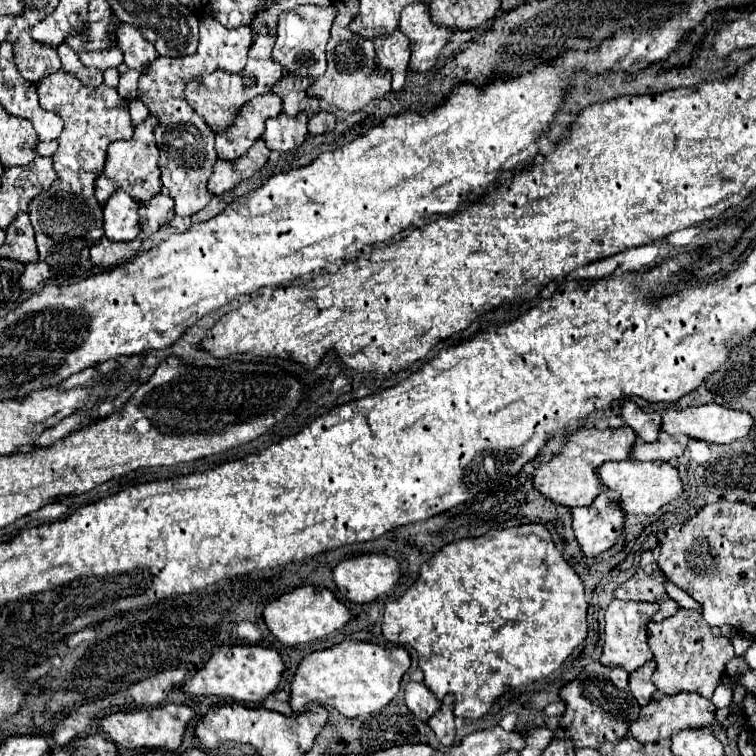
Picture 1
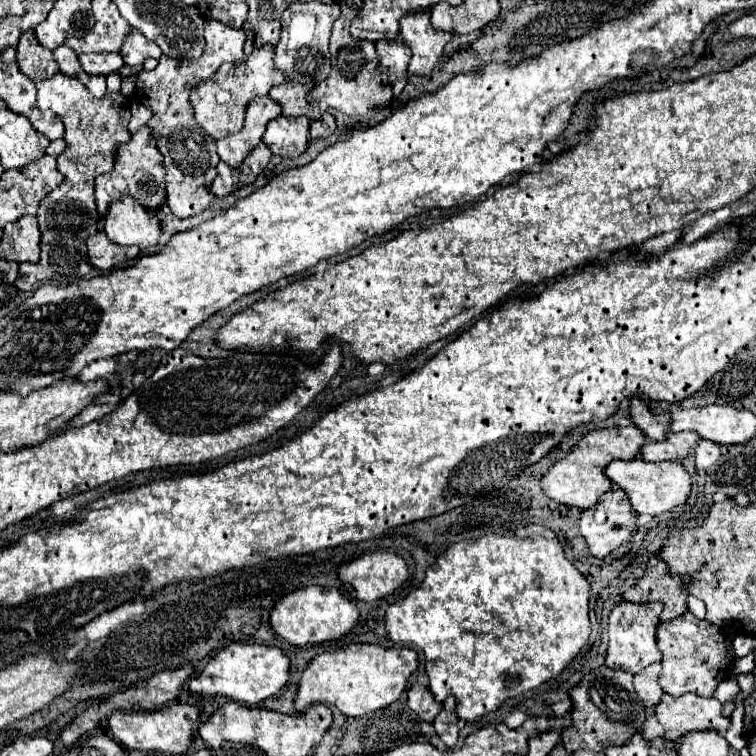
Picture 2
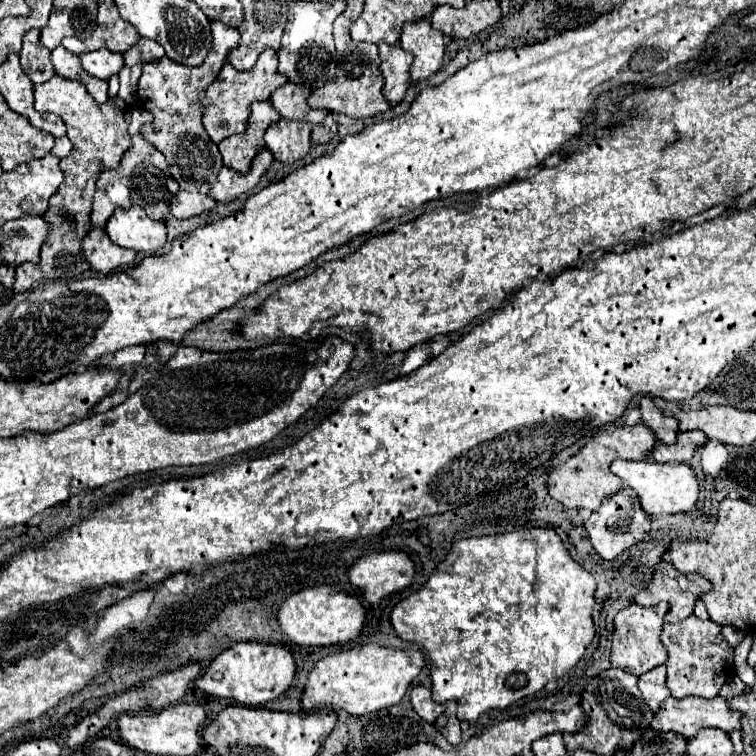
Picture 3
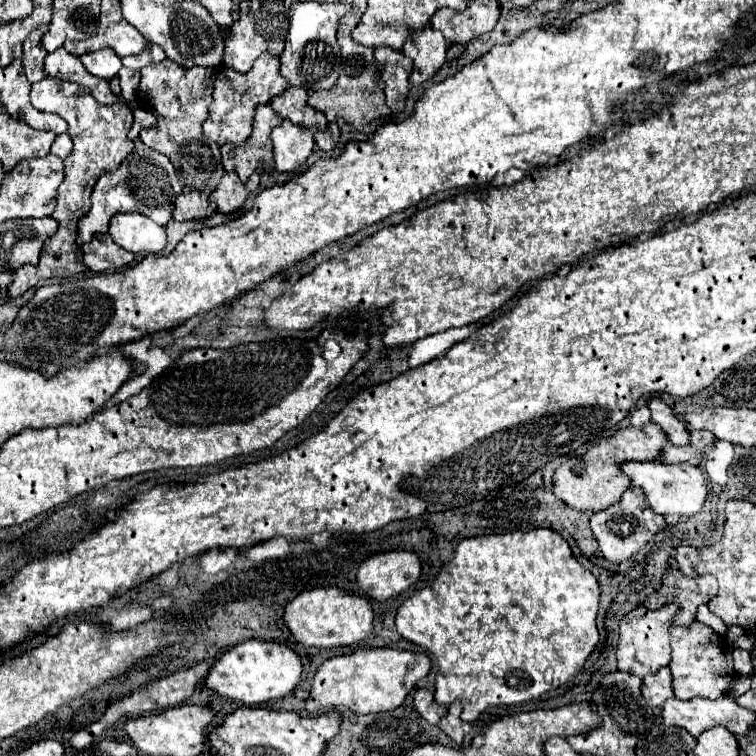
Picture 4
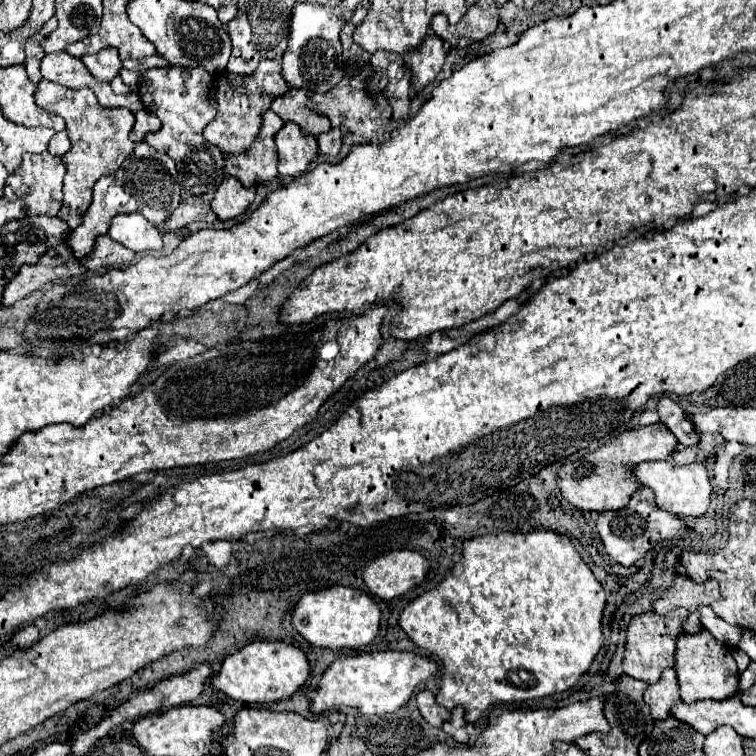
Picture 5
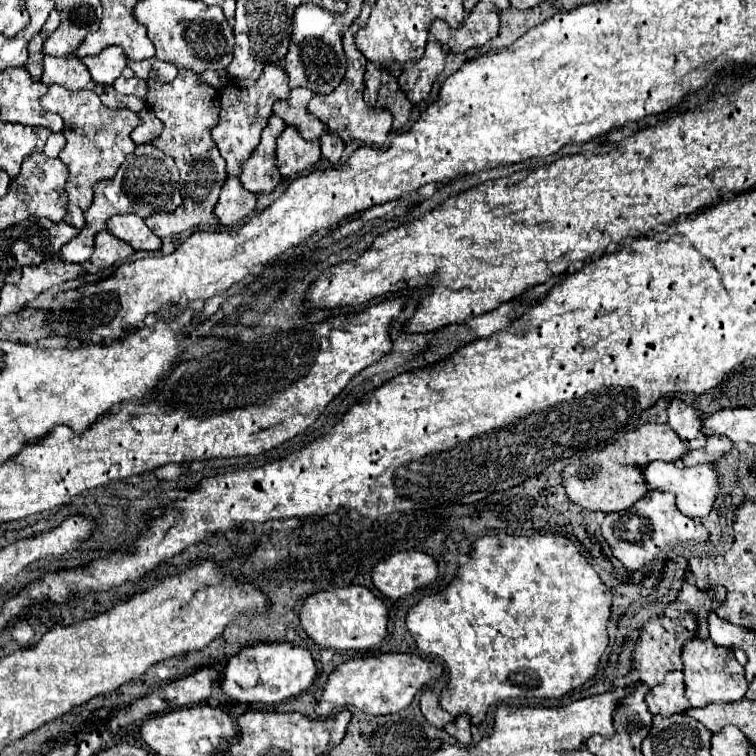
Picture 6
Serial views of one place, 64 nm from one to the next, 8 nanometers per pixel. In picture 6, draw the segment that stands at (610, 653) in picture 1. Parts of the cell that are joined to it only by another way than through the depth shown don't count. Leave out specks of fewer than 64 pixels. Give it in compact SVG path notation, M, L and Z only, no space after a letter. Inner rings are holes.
M684 616L684 618L650 618L648 622L644 622L640 626L640 638L634 644L634 654L630 658L632 670L638 672L640 680L646 682L650 688L660 684L660 680L664 680L664 676L672 670L682 670L682 660L680 660L680 648L686 640L690 640L694 636L698 622L694 616Z

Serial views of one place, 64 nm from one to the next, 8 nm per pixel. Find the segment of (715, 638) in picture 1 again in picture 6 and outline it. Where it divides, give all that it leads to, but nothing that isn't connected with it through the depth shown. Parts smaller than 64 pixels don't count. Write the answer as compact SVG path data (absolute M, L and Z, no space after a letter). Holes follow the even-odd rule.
M692 638L692 640L684 642L682 664L684 664L682 674L684 674L684 688L686 688L684 696L688 698L690 706L702 708L710 702L742 700L748 690L748 682L744 678L744 668L736 662L732 650L724 648L724 646L716 646L710 638L706 638L706 640Z

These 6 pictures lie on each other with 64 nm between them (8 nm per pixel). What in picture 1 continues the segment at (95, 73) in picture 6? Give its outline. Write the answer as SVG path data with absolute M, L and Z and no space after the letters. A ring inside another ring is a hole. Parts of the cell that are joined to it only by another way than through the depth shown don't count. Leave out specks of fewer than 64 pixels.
M110 46L110 48L100 50L100 52L80 52L78 56L80 56L84 66L94 66L100 70L116 68L122 64L122 52L118 46Z

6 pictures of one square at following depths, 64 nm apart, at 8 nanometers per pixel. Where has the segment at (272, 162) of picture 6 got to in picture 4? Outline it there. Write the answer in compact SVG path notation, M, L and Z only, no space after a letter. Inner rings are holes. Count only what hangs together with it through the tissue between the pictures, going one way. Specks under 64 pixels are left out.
M260 104L256 108L252 136L244 144L222 144L222 164L226 172L236 172L240 180L248 180L250 174L262 164L264 168L274 166L272 142L268 138L270 130L280 126L282 118L268 106Z

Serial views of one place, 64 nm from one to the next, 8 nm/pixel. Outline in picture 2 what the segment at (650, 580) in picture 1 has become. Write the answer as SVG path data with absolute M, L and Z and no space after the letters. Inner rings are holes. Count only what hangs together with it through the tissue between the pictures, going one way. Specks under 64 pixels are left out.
M652 554L648 558L644 576L622 594L622 600L626 602L662 602L664 610L660 614L660 622L668 622L676 616L682 616L686 612L685 582L688 577L670 576L666 564Z

